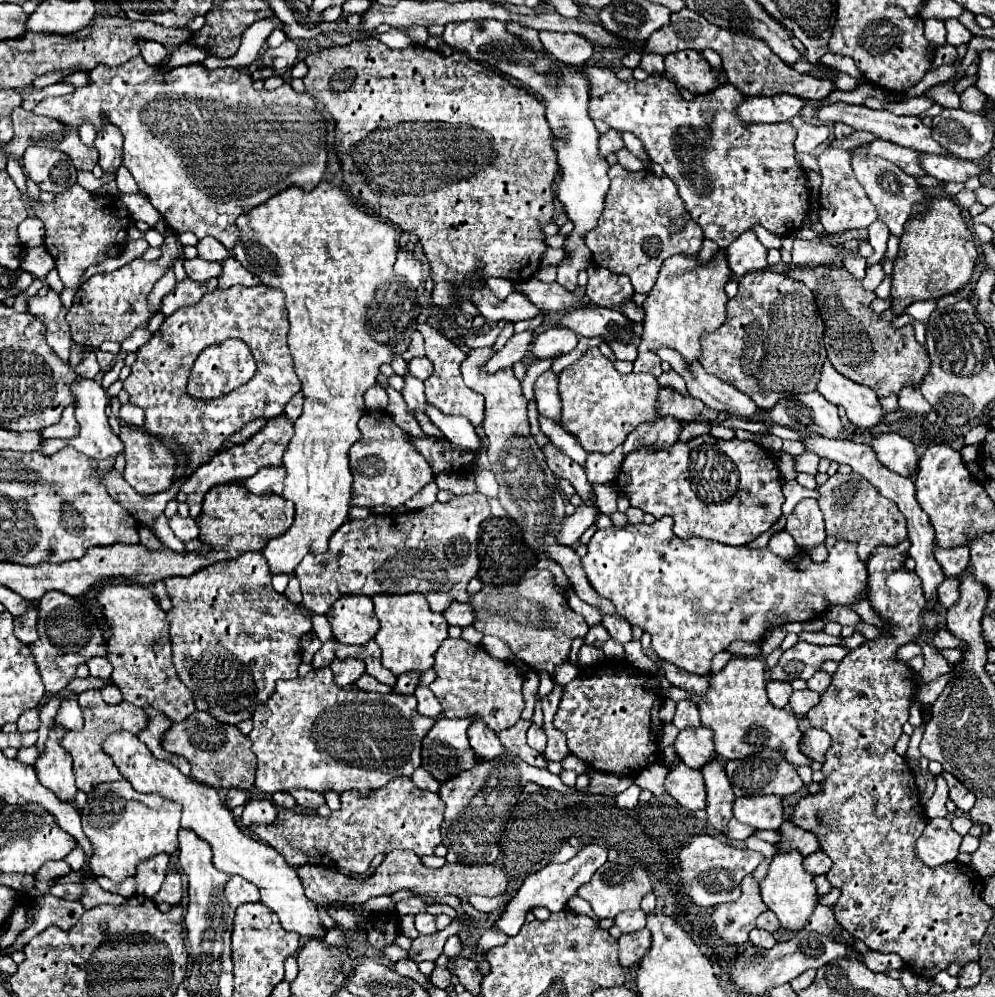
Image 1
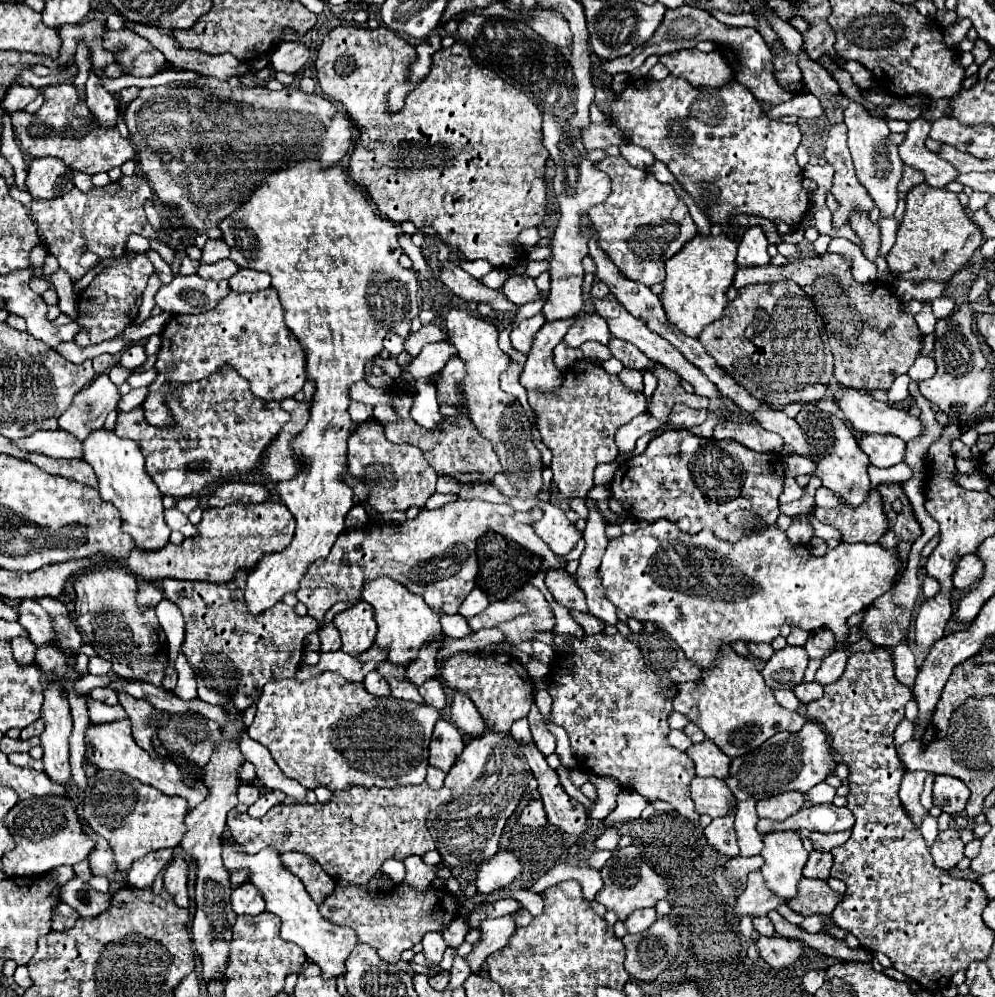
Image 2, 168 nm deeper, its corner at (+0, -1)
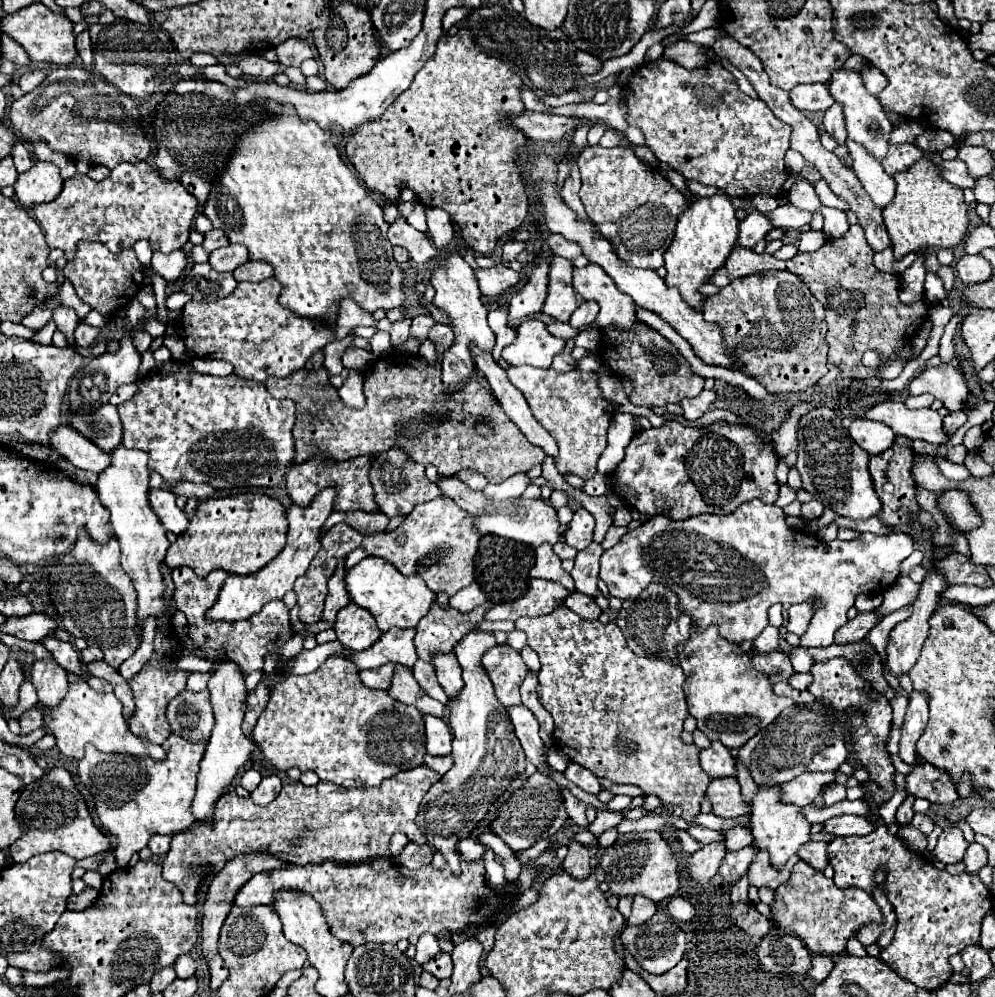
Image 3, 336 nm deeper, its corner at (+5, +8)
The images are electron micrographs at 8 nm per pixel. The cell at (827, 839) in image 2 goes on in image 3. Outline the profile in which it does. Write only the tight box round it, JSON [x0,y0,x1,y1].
[824,816,872,836]

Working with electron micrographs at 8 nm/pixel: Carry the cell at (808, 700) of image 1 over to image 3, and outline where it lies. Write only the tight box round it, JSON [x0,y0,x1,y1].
[788,672,812,690]

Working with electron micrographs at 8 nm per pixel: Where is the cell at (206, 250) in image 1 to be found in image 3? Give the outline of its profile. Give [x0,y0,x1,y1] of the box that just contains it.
[202,230,230,252]

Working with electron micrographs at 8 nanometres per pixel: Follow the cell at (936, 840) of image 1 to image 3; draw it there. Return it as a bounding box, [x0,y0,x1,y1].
[934,826,968,864]

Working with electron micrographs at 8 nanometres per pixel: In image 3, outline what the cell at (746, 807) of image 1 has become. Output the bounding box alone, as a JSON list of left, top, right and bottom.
[782,774,836,806]

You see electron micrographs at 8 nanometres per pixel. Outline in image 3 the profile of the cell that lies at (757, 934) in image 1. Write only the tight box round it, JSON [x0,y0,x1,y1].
[758,934,812,974]

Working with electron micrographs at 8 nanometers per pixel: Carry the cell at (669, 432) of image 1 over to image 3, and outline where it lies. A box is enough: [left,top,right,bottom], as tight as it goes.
[680,390,718,422]

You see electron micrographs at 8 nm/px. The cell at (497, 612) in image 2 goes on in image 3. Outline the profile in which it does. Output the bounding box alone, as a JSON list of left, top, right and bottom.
[486,580,570,620]

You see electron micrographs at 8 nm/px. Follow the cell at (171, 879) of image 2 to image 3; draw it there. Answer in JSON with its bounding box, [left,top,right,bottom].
[162,764,440,904]

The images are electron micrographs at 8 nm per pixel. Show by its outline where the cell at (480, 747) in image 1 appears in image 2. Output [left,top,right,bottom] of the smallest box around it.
[451,693,485,737]

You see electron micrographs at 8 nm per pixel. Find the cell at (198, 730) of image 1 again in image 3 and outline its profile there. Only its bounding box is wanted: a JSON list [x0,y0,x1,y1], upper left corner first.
[166,690,214,742]

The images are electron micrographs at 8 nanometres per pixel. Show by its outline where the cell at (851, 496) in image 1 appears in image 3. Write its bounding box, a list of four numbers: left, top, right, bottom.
[802,500,822,520]

